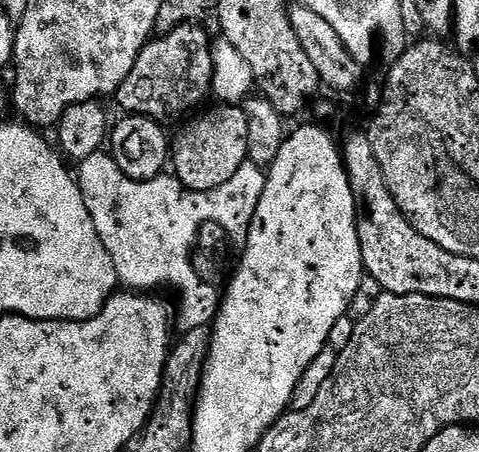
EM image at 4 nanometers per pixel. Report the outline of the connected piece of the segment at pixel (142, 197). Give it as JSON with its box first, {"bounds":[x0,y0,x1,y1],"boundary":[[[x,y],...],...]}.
{"bounds":[75,151,221,330],"boundary":[[[105,151],[80,162],[78,169],[81,170],[76,170],[75,173],[77,186],[87,203],[87,211],[91,211],[95,231],[99,231],[103,247],[107,247],[107,255],[111,255],[111,263],[115,263],[118,282],[129,291],[174,289],[181,296],[182,330],[212,326],[219,312],[219,289],[218,286],[203,283],[203,279],[199,279],[193,266],[193,250],[201,229],[208,221],[216,221],[221,212],[217,200],[208,193],[195,193],[192,189],[185,188],[173,175],[162,175],[150,181],[131,179],[123,175],[119,163],[115,163],[112,155]]]}

